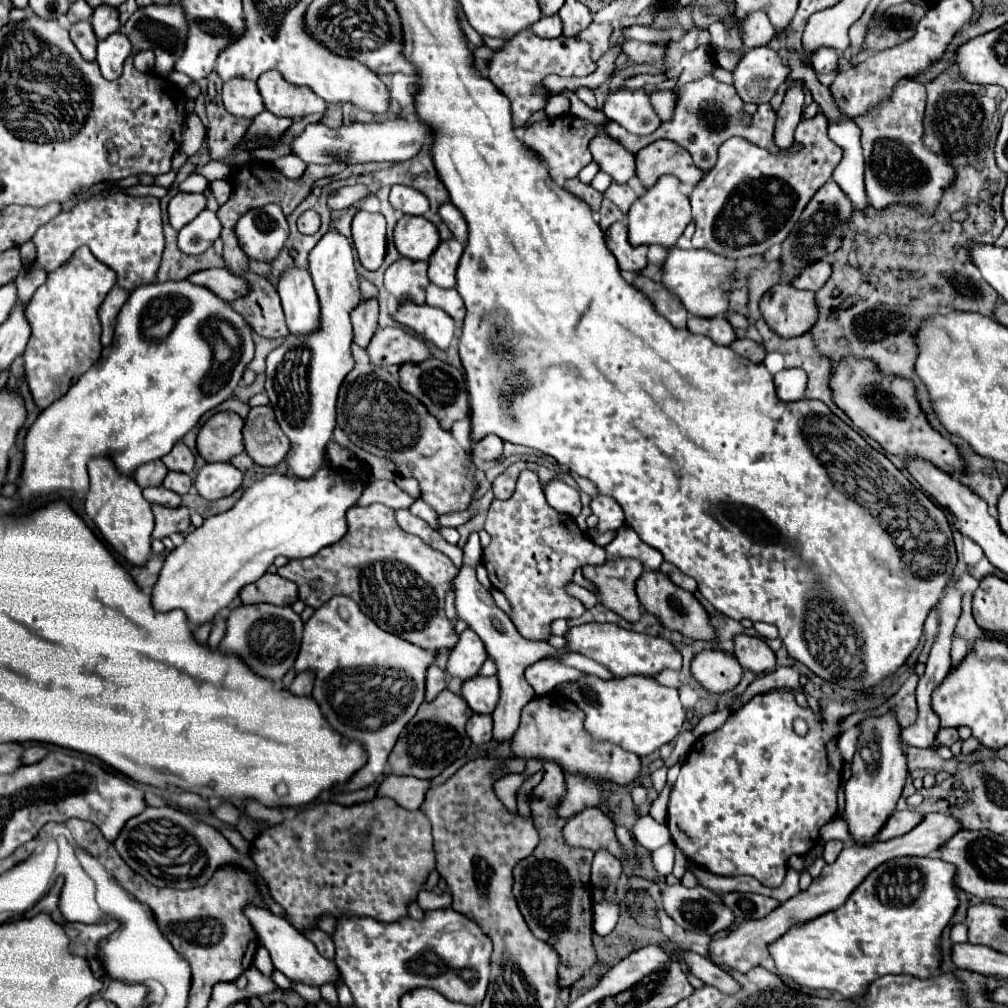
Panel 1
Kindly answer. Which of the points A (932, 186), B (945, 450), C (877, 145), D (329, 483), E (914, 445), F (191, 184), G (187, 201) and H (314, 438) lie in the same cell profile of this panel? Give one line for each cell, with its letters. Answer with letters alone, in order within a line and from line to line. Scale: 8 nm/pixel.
A C
B E
D
F
G
H

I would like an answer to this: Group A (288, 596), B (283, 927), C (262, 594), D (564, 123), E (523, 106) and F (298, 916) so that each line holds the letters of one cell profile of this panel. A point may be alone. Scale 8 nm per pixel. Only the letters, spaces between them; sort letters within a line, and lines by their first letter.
A C
B
D
E
F

